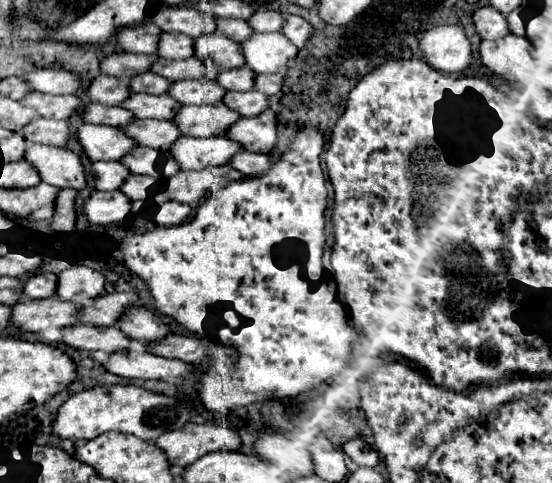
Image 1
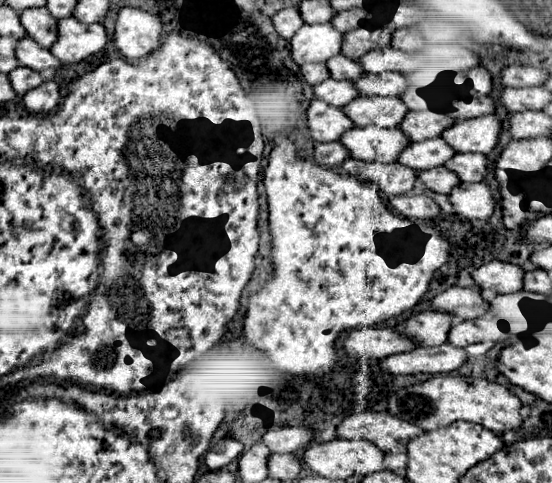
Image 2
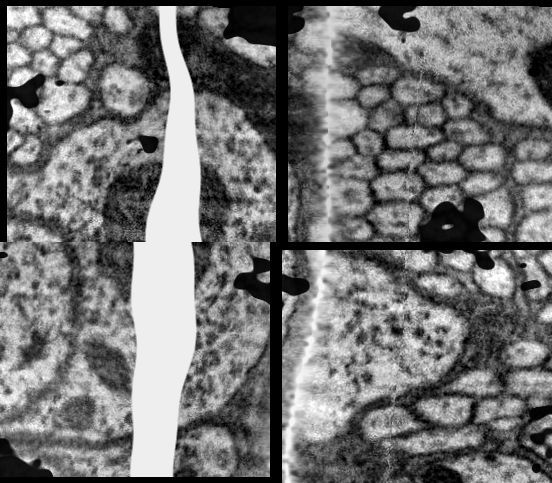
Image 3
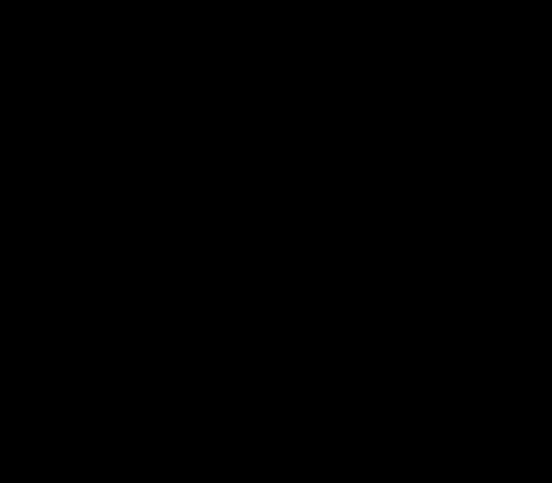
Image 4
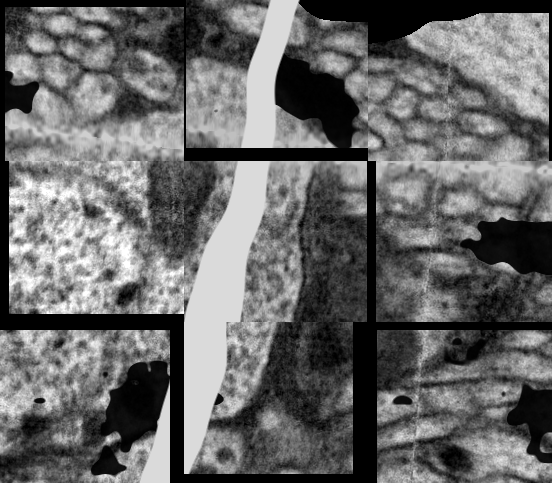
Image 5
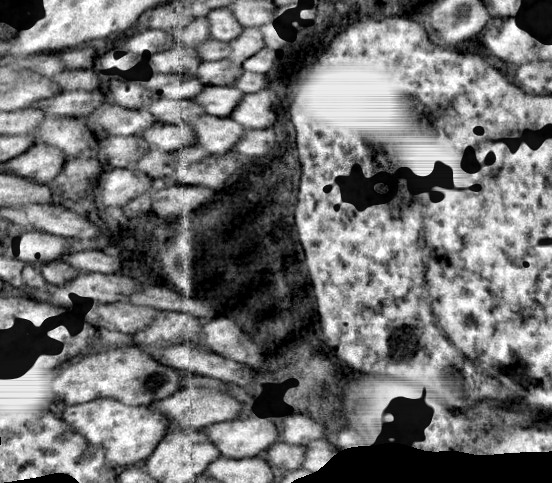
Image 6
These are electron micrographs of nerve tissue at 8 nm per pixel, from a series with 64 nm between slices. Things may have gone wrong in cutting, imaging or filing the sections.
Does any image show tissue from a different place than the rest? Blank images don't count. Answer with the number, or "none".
none

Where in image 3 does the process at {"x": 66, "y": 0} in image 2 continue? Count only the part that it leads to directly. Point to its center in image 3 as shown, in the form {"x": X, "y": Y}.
{"x": 45, "y": 63}

